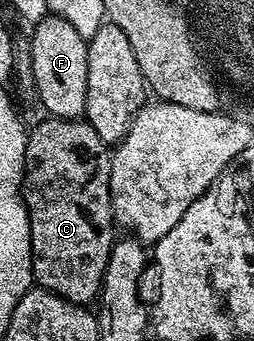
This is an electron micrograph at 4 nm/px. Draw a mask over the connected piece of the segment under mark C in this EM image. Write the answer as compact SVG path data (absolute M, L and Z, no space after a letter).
M47 116L46 121L39 123L35 129L29 130L26 138L26 169L22 173L22 201L26 204L26 214L30 220L30 250L32 251L32 271L34 280L41 288L50 293L60 295L73 305L89 306L99 296L102 287L102 276L110 258L110 248L116 240L116 229L112 224L114 208L110 205L110 163L107 146L96 135L96 131L85 119L71 119L69 117Z

